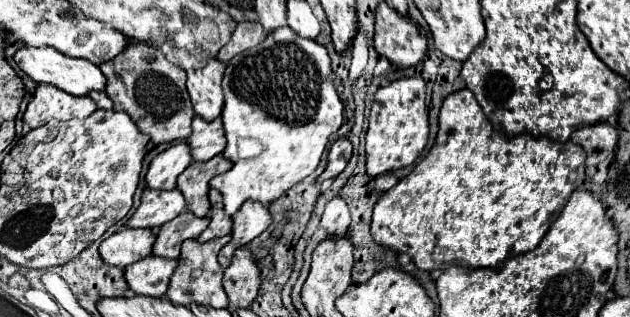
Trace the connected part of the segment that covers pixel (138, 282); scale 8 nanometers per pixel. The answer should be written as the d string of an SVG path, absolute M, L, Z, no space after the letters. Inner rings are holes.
M145 256L125 268L125 280L135 294L159 298L167 292L169 278L177 266L177 260L167 260L159 256Z

